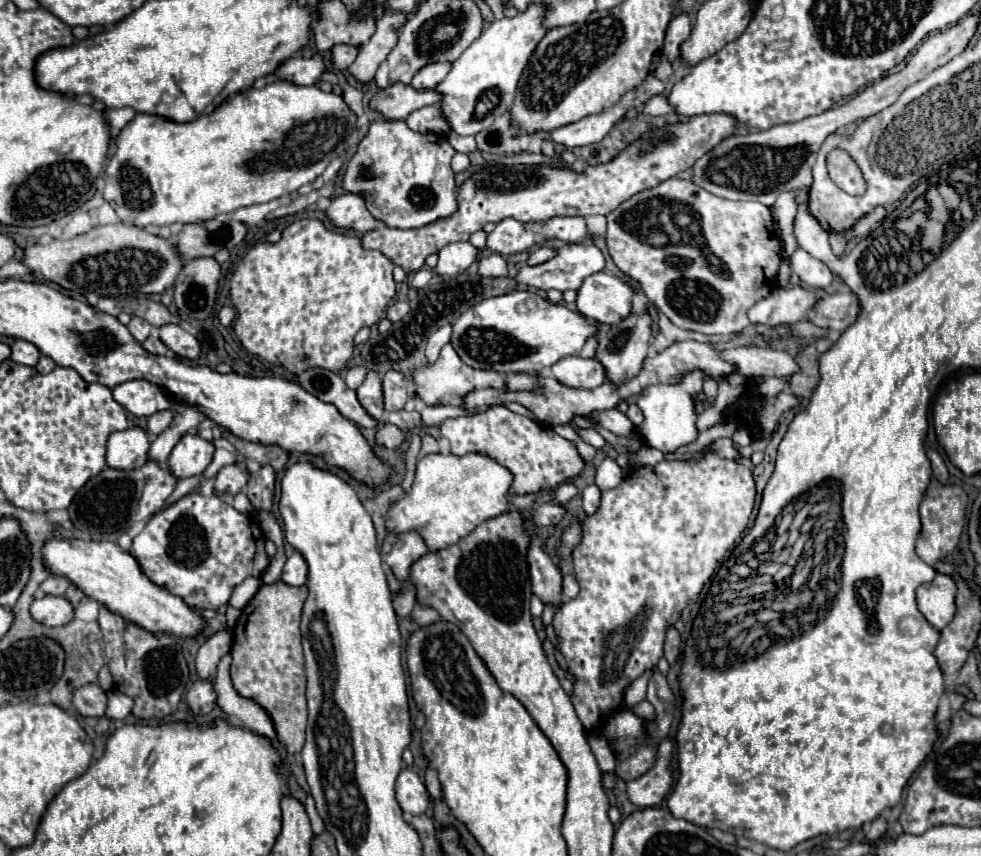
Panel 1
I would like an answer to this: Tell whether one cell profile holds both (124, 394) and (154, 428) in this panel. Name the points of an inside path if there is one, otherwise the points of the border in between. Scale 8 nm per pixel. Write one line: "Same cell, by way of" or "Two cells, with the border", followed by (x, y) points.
Two cells, with the border (145, 420), (148, 417), (150, 417), (150, 415), (154, 415), (154, 413), (157, 413), (158, 411), (174, 409)

